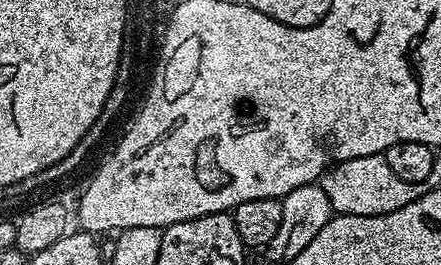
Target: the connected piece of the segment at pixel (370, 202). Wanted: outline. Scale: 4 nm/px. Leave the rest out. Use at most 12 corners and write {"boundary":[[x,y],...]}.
{"boundary":[[383,155],[332,165],[318,181],[333,213],[381,216],[420,197]]}

